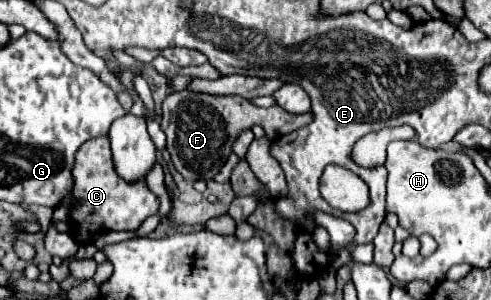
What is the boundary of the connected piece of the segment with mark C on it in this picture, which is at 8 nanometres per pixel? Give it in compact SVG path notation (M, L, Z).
M93 138L81 146L77 152L77 166L73 168L73 218L71 218L71 234L79 242L91 242L97 230L135 230L141 222L153 216L159 208L157 196L147 188L145 182L137 182L137 186L129 186L117 178L111 162L111 146L107 138Z

